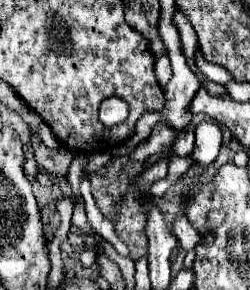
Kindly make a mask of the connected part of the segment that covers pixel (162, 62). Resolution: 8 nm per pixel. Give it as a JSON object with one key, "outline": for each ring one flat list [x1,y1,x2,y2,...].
{"outline":[[165,55,158,56,158,58,156,58,156,66,154,66,154,70,156,70,156,78,158,78,160,86,168,84,168,80,172,78,172,68,170,68,168,58,166,58]]}

